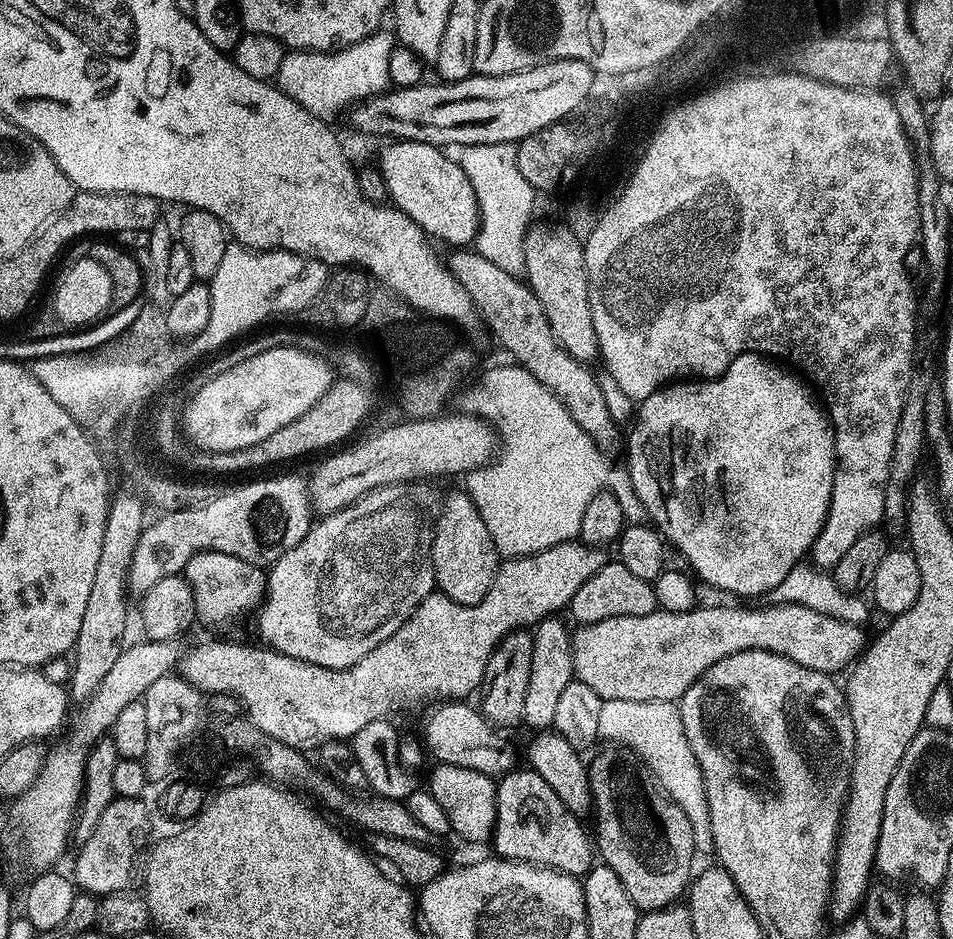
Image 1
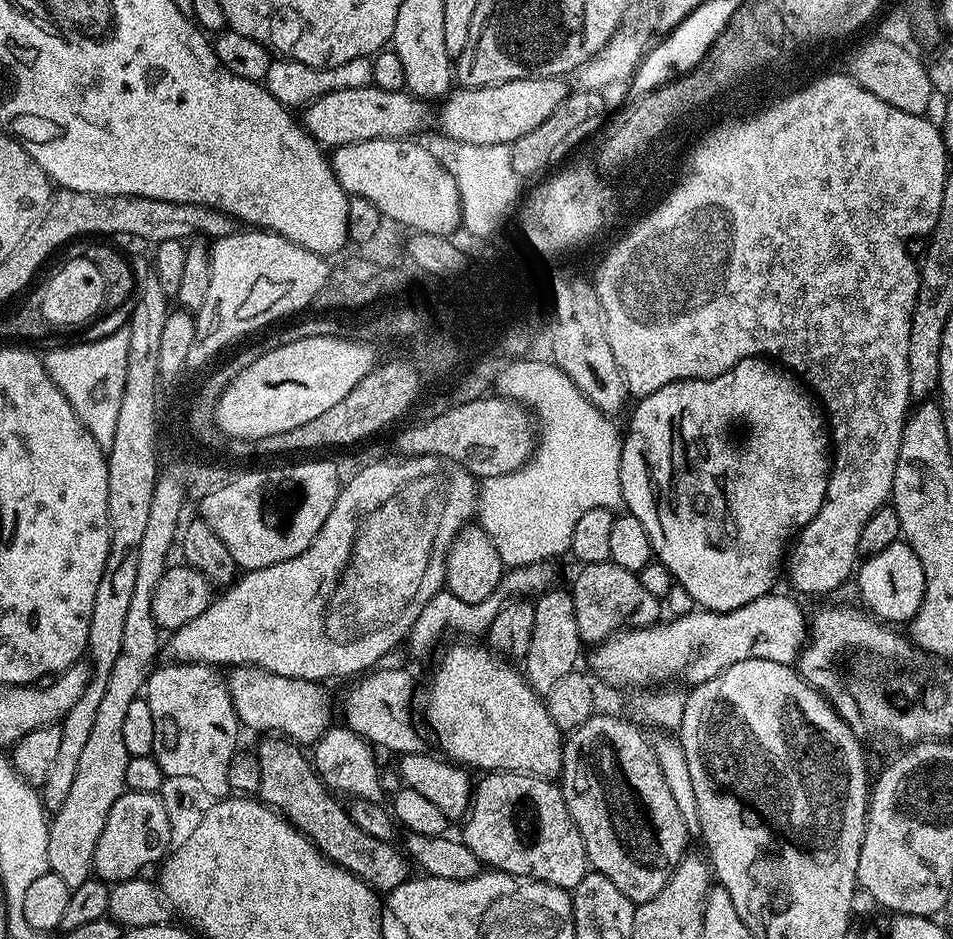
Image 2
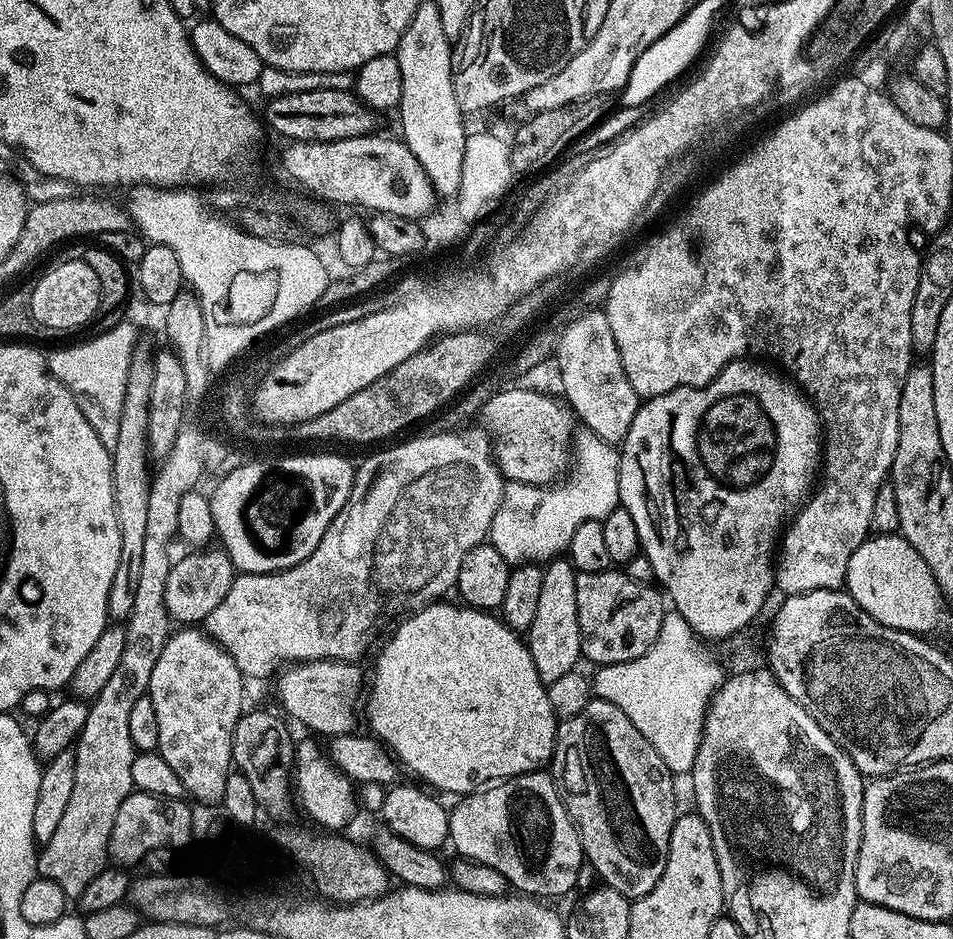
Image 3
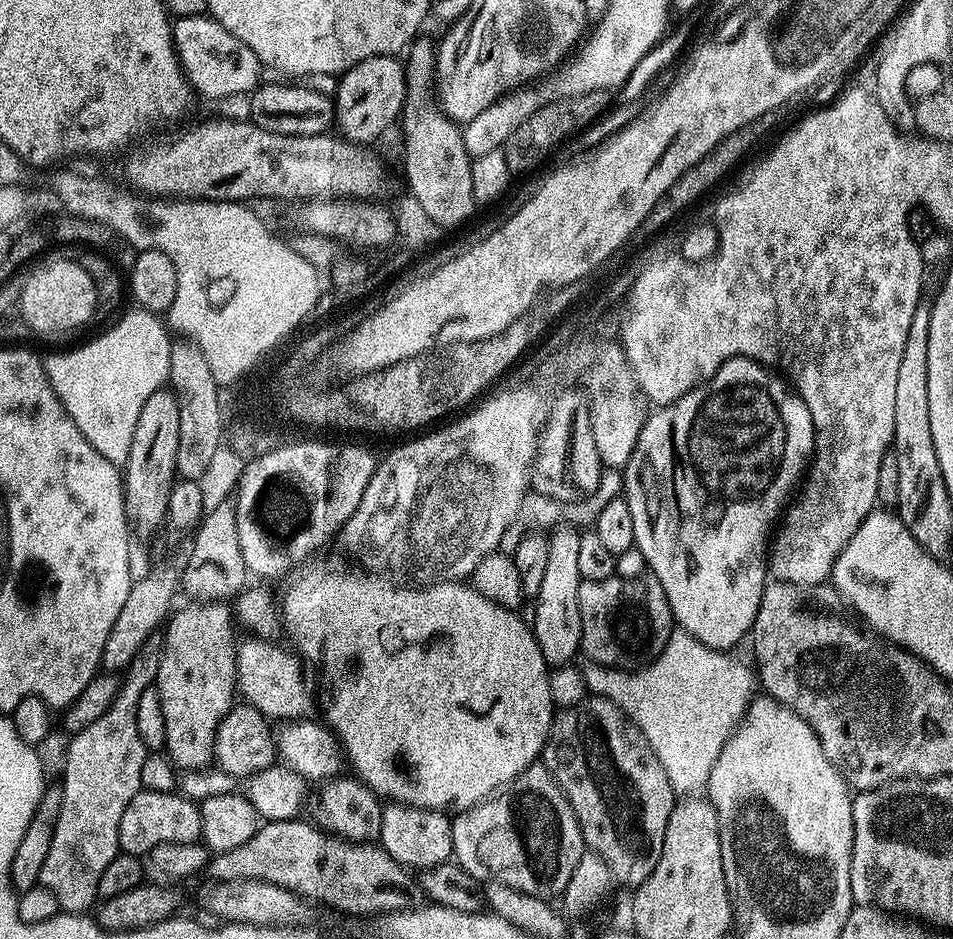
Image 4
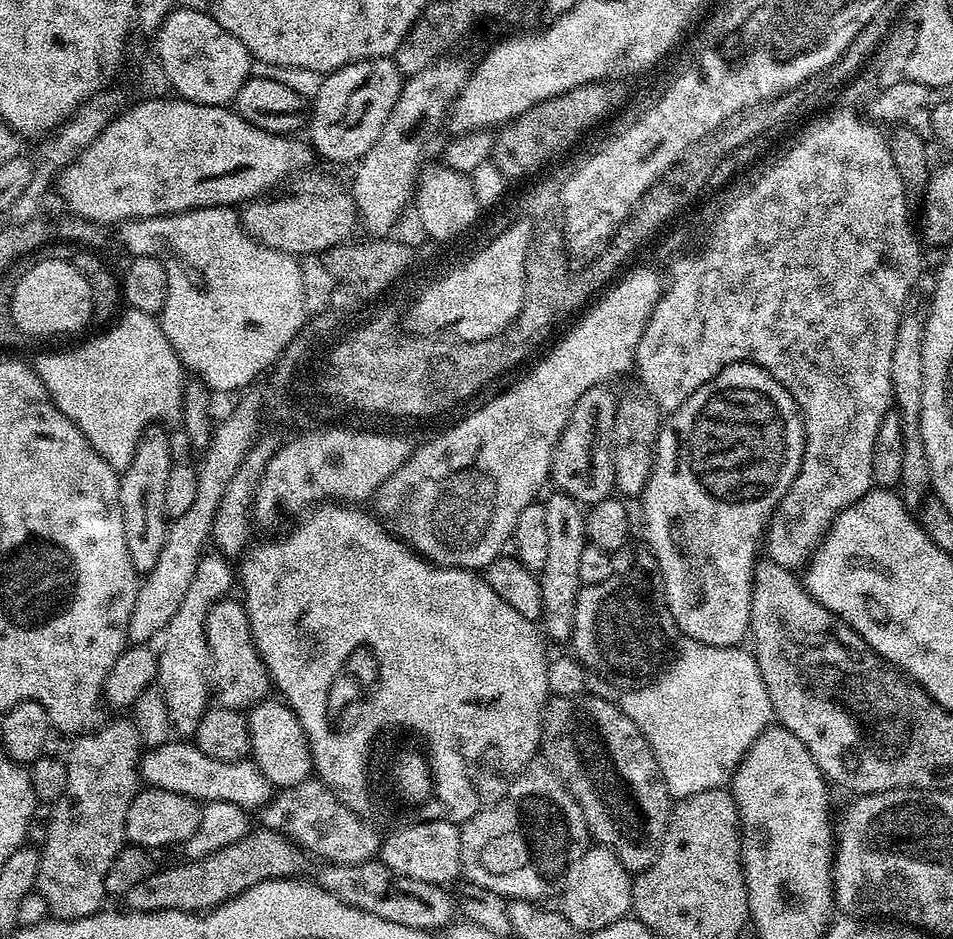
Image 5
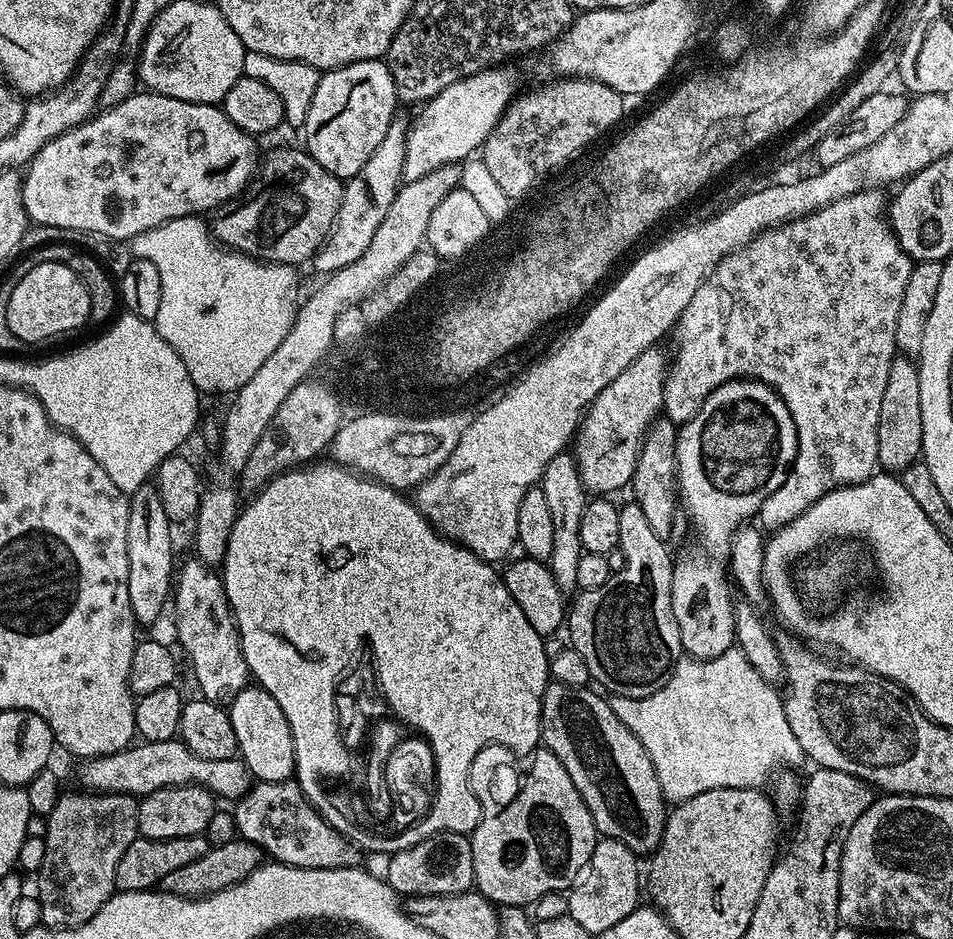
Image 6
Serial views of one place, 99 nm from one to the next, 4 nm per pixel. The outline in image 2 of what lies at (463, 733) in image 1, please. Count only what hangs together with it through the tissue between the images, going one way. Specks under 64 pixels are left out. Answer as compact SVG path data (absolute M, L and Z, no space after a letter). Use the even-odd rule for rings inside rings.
M383 668L369 671L353 683L357 684L344 696L343 723L369 744L381 744L388 752L424 752L424 740L412 721L412 676L404 668Z

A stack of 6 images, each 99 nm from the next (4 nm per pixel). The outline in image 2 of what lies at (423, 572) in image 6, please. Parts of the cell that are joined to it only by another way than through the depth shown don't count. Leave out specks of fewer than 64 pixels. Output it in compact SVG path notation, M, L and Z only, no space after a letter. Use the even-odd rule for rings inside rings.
M460 642L464 644L452 644L445 650L444 656L436 664L436 669L432 672L432 685L428 688L428 697L424 700L424 716L428 719L428 724L432 727L432 732L436 735L436 744L441 748L439 751L451 763L459 764L469 770L481 768L481 773L490 772L526 772L530 776L543 776L545 778L556 778L564 771L564 740L559 728L554 726L554 722L548 713L547 703L542 699L541 693L535 692L529 686L528 681L521 669L515 663L501 658L497 653L489 650L480 642Z

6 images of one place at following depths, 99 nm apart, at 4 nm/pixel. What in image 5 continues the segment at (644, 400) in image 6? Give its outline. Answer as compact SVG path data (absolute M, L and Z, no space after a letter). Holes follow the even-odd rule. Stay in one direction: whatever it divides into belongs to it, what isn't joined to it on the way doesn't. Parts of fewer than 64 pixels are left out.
M601 386L586 390L574 406L570 418L552 449L551 483L555 491L564 492L581 505L591 506L609 499L616 486L616 471L612 465L612 427L616 421L617 397Z

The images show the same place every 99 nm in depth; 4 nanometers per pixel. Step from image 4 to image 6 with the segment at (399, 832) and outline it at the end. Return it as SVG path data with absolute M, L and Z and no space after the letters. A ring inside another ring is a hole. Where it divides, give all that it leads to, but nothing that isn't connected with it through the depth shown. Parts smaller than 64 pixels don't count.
M436 832L406 850L391 853L387 860L386 883L401 897L462 894L469 891L474 884L472 841L463 832Z

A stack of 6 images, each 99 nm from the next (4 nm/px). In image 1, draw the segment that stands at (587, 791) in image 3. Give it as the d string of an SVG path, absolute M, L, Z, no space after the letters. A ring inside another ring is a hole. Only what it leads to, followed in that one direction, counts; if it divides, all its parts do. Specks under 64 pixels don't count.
M604 746L604 749L587 765L588 781L592 787L592 812L596 816L594 848L599 859L618 874L626 894L641 913L659 908L671 908L685 895L694 876L692 856L697 855L694 834L690 830L690 818L658 787L636 755L627 748Z

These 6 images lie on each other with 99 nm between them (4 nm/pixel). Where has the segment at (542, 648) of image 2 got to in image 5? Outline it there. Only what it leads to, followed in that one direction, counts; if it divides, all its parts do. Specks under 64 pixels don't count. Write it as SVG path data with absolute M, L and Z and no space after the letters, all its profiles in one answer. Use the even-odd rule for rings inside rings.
M553 491L551 495L549 500L543 501L548 527L548 556L546 566L538 573L542 590L542 632L549 641L568 642L572 639L576 599L582 587L578 566L581 565L582 552L586 545L584 531L586 512L579 500L570 498L564 492Z

